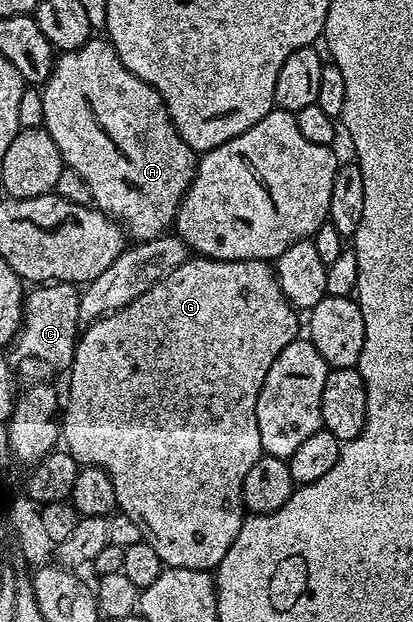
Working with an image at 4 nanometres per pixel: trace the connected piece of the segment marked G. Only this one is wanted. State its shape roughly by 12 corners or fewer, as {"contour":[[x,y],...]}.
{"contour":[[193,256],[80,331],[60,441],[166,567],[216,571],[298,338]]}

